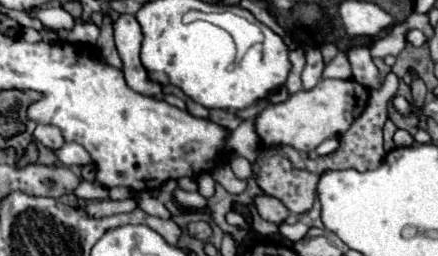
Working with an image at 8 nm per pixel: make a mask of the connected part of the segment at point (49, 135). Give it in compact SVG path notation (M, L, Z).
M39 124L33 132L33 138L41 142L49 150L59 150L65 146L65 138L61 136L61 130L57 126L43 126Z

